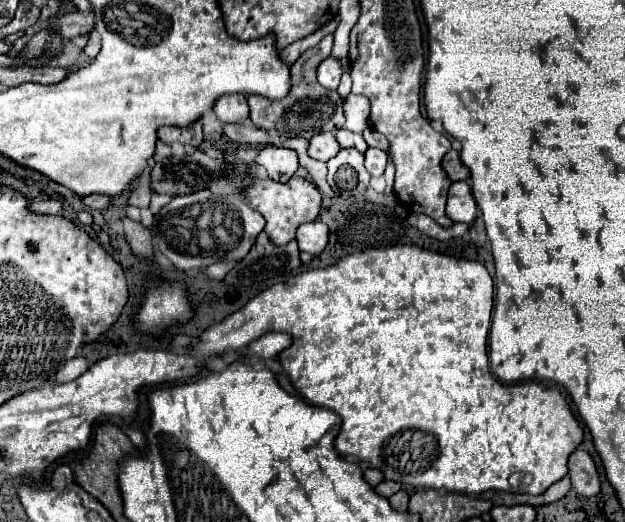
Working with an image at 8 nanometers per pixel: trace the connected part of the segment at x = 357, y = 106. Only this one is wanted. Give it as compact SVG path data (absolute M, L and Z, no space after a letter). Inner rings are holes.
M349 94L345 100L345 128L361 134L369 126L369 100L365 96Z

